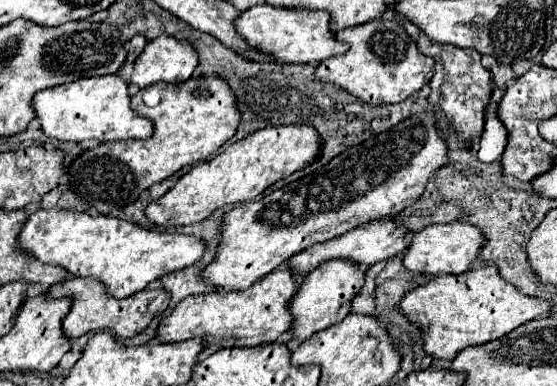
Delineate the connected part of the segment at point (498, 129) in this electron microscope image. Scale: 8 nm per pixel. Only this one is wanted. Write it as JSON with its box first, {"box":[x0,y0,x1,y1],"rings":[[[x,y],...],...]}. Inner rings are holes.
{"box":[478,87,506,163],"rings":[[[494,87],[490,103],[486,105],[486,113],[484,113],[484,131],[480,137],[480,149],[478,149],[478,159],[482,163],[492,163],[498,161],[502,151],[506,149],[506,127],[502,127],[504,123],[498,119],[498,105],[502,99],[504,91]]]}

